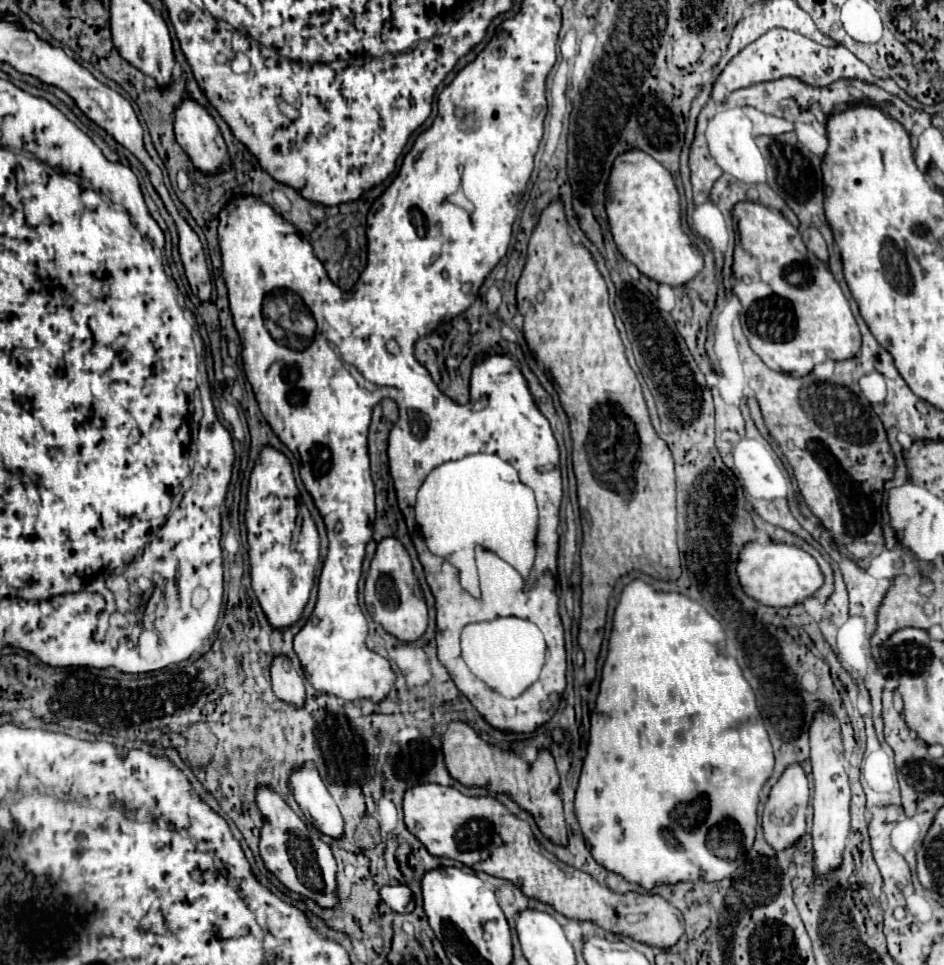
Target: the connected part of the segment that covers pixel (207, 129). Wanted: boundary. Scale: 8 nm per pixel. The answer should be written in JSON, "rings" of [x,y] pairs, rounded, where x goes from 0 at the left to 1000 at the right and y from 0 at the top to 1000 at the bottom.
{"rings":[[[195,102],[186,112],[186,124],[184,124],[184,137],[189,149],[195,153],[195,158],[201,162],[203,170],[214,178],[231,178],[242,168],[242,155],[237,149],[237,143],[233,139],[231,128],[220,118],[220,114],[210,108],[203,102]]]}

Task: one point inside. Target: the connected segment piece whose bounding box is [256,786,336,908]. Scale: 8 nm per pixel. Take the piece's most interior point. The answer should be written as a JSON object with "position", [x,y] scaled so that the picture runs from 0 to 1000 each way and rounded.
{"position":[321,894]}

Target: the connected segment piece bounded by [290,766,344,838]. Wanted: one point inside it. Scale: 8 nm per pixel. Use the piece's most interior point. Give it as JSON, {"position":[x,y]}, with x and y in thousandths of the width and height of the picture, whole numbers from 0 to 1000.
{"position":[328,821]}

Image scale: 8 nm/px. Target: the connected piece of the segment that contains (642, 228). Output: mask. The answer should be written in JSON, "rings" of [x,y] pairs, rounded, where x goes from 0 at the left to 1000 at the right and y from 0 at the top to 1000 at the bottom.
{"rings":[[[667,155],[650,166],[644,189],[644,230],[659,265],[682,286],[712,298],[727,296],[746,280],[746,263],[725,242],[720,228],[720,201],[712,180],[680,155]]]}

